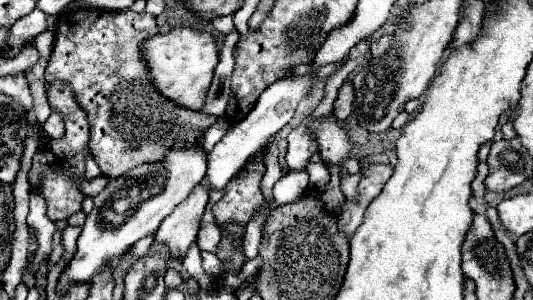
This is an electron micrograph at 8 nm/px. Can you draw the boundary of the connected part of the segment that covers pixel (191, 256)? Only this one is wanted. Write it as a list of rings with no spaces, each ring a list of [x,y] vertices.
[[[195,240],[195,244],[187,250],[187,256],[183,258],[183,266],[185,266],[187,274],[193,276],[193,278],[197,278],[197,282],[217,282],[215,276],[207,274],[207,272],[201,268],[201,256],[199,256],[199,252],[201,252],[201,250],[199,250],[197,240]]]

